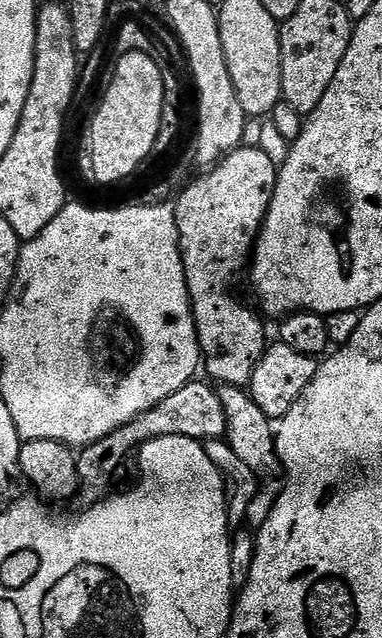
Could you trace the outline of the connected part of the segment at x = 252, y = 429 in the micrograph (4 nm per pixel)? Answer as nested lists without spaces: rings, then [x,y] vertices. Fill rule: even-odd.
[[[223,385],[218,390],[218,395],[226,415],[225,440],[231,445],[231,449],[234,449],[235,453],[246,462],[258,485],[258,489],[254,490],[246,515],[246,524],[257,531],[266,523],[285,484],[284,467],[277,455],[275,427],[272,420],[269,420],[244,388]]]

